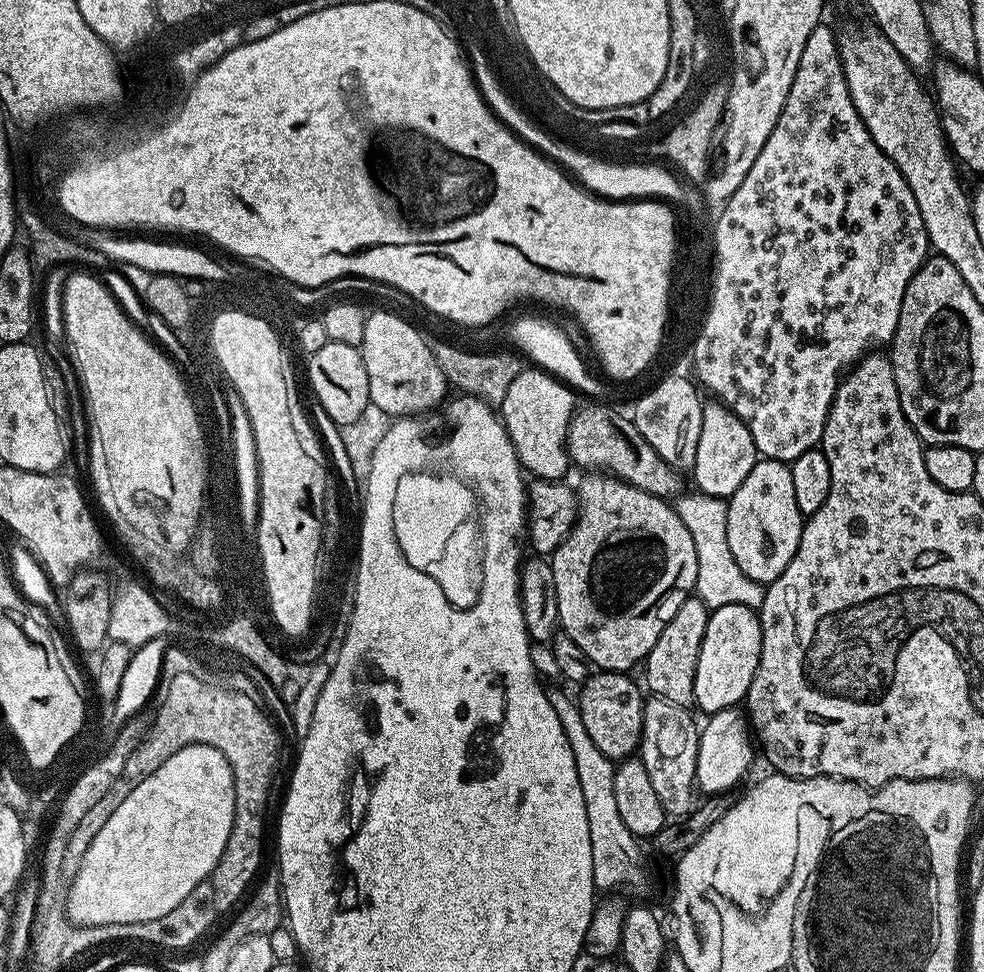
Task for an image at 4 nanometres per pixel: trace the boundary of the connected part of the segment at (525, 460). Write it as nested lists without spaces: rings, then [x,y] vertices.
[[[536,366],[525,367],[523,372],[510,382],[510,390],[506,390],[506,398],[498,405],[498,415],[504,422],[510,442],[520,459],[521,469],[525,473],[533,472],[533,477],[541,480],[564,480],[567,477],[570,461],[568,458],[568,427],[572,421],[573,412],[577,411],[577,397],[573,389],[551,373]]]

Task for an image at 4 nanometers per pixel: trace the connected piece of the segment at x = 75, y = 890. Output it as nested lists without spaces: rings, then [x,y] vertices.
[[[187,744],[184,749],[178,750],[176,754],[171,754],[153,773],[135,786],[134,790],[121,803],[118,810],[110,815],[110,820],[102,826],[102,830],[94,837],[94,840],[86,850],[82,859],[81,868],[73,880],[71,888],[68,890],[67,918],[72,924],[86,927],[100,927],[103,924],[142,924],[150,922],[151,919],[162,918],[170,914],[180,902],[199,883],[207,881],[212,875],[215,867],[222,858],[222,850],[226,850],[226,842],[230,838],[230,830],[234,826],[234,774],[230,762],[218,749],[209,744]]]

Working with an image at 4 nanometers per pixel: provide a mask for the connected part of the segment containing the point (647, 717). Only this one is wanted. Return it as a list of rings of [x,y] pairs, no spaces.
[[[649,695],[645,699],[642,710],[638,759],[642,762],[642,766],[646,766],[646,774],[658,794],[658,802],[662,802],[664,811],[669,817],[684,818],[694,808],[692,792],[694,793],[696,783],[700,728],[692,714],[689,709],[654,695]]]

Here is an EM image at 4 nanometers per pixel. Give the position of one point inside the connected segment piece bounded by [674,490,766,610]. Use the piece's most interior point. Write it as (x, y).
(720, 582)

